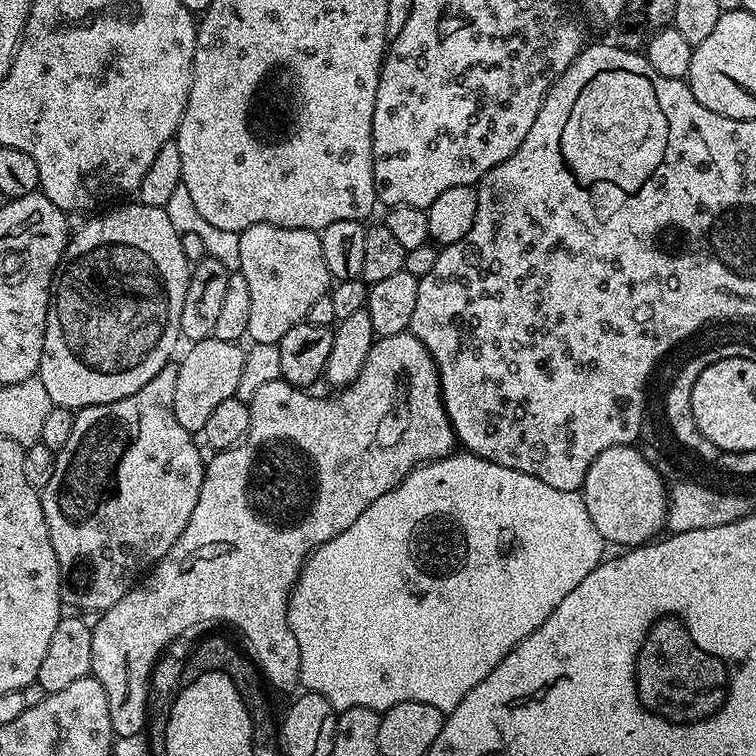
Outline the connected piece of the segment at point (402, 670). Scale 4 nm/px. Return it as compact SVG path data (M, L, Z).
M463 450L421 464L397 488L370 502L350 530L342 530L338 538L330 538L330 542L316 549L305 562L292 597L288 599L290 630L294 630L294 638L298 638L302 658L301 685L307 691L326 698L326 702L337 710L372 708L383 714L402 702L426 702L426 706L434 706L445 714L453 712L458 702L462 702L462 698L466 698L466 694L470 694L470 690L474 690L474 686L478 686L478 682L482 682L482 678L486 678L486 674L490 674L490 670L510 654L512 647L534 634L534 630L554 614L558 602L562 602L562 598L566 598L566 594L570 594L570 590L574 590L590 570L602 563L606 556L604 548L606 542L602 534L598 534L598 526L590 522L590 513L586 511L586 502L580 492L554 490L554 486L546 486L546 482L522 474L522 470L498 466Z

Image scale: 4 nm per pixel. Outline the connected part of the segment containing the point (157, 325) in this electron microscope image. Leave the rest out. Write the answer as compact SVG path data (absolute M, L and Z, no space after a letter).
M132 202L121 203L116 206L121 208L113 207L96 214L101 216L85 219L84 225L71 233L64 249L64 258L54 281L52 302L48 306L38 373L42 386L46 386L46 394L50 394L57 408L79 410L109 404L134 394L134 390L142 390L162 366L170 363L176 343L181 343L182 302L186 302L190 271L190 261L182 254L182 233L174 230L163 208L128 203Z

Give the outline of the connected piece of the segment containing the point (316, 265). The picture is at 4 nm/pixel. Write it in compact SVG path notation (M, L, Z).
M255 224L242 234L244 262L239 272L246 278L250 290L250 326L247 339L252 344L279 344L282 334L290 326L305 323L310 306L318 298L328 295L334 281L330 270L326 270L326 258L322 258L322 242L319 231L311 228L279 228L273 224Z

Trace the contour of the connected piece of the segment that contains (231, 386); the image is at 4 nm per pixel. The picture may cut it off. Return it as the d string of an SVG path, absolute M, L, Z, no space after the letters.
M215 338L197 340L191 345L192 348L184 356L184 361L178 364L178 386L174 386L174 414L178 422L193 434L203 433L210 413L219 406L221 402L233 399L241 381L245 358L245 349L237 342L222 342Z

